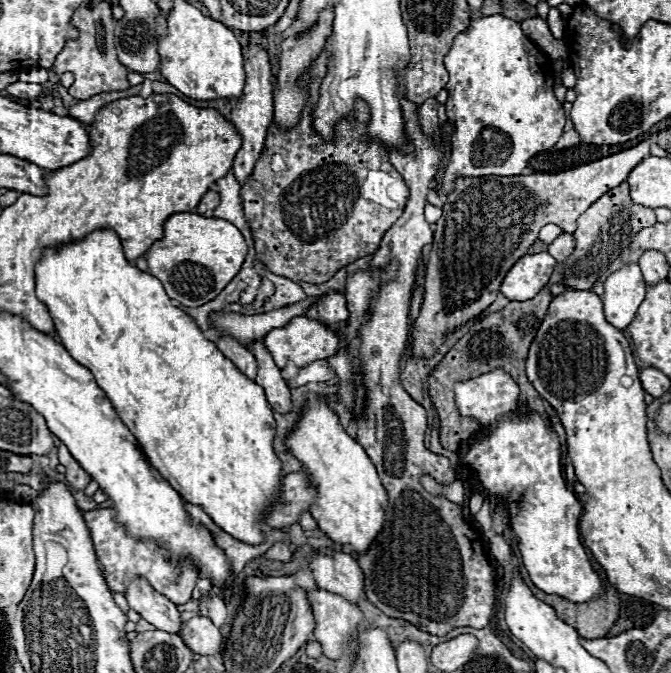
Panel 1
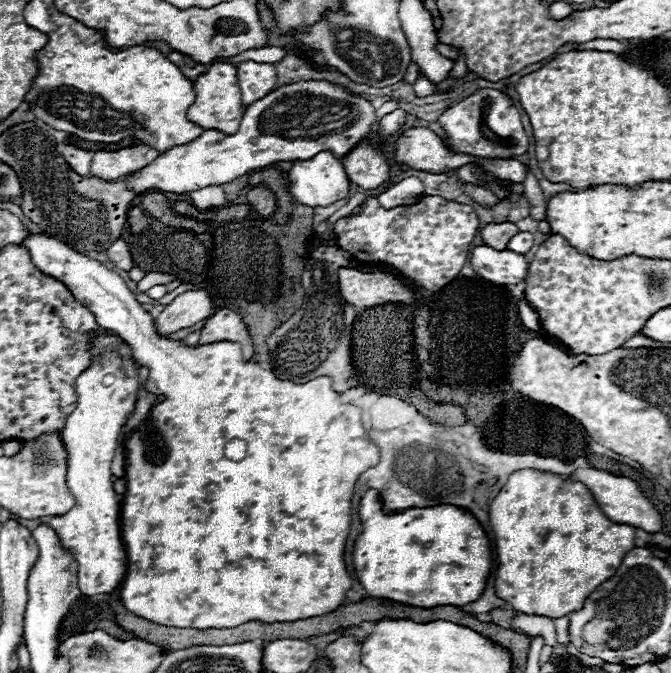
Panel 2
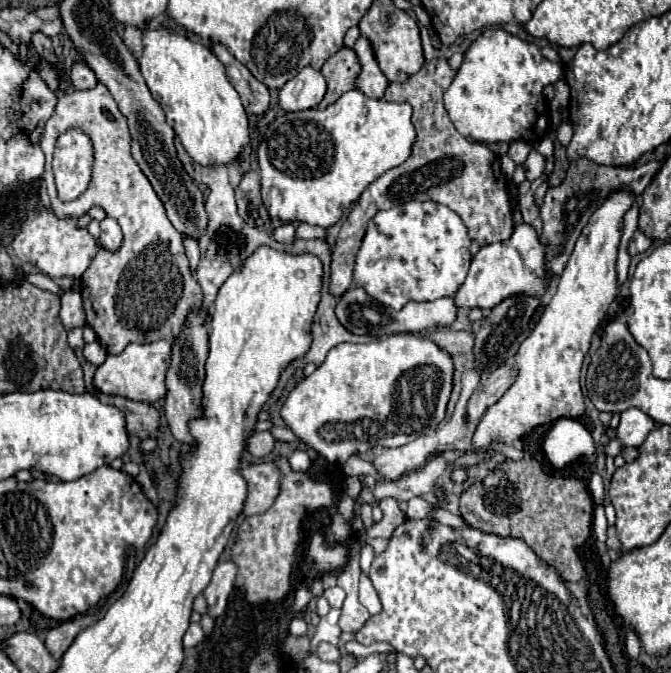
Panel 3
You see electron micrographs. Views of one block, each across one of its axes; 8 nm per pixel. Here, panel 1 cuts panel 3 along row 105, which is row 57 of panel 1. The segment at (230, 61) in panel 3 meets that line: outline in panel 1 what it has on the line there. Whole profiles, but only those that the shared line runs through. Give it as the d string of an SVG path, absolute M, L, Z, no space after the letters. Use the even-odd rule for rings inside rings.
M248 44L248 46L242 48L242 56L244 56L246 84L244 84L242 96L236 100L236 104L232 108L230 118L236 124L238 132L242 134L242 148L236 154L232 172L234 172L234 176L240 184L246 184L246 180L250 178L254 164L256 164L262 148L264 148L266 132L268 132L268 126L272 124L272 116L274 116L274 106L272 106L272 68L270 68L268 52L258 44Z

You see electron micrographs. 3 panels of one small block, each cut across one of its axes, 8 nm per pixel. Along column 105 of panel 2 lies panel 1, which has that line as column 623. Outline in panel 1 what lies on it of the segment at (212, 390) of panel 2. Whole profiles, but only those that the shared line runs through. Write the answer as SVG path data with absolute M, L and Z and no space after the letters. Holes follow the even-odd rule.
M626 264L624 268L612 272L608 280L604 282L604 314L608 322L620 330L624 330L638 306L642 304L646 294L646 282L642 278L642 272L638 264Z

